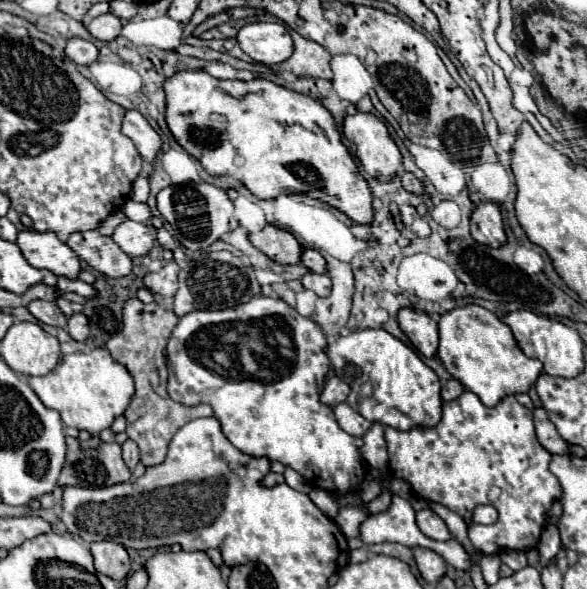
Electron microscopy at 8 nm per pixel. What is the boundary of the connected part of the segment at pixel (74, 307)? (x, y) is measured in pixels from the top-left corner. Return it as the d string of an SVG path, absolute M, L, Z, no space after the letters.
M59 297L57 305L59 305L59 309L63 311L63 315L65 315L65 317L71 317L71 315L75 315L75 313L81 313L81 311L83 311L83 305L73 303L73 301L65 299L65 297Z

